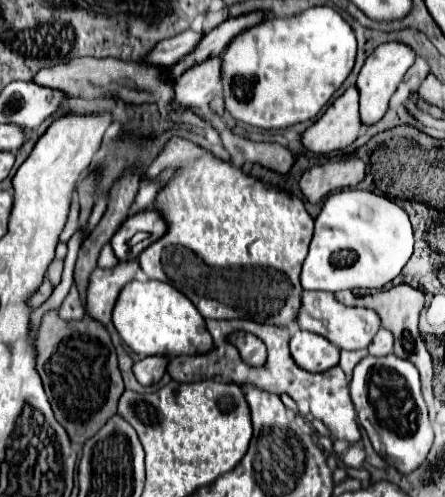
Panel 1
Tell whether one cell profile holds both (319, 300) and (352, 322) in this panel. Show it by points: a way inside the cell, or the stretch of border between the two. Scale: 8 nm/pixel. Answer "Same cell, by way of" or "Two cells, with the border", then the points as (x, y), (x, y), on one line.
Same cell, by way of (335, 315)

